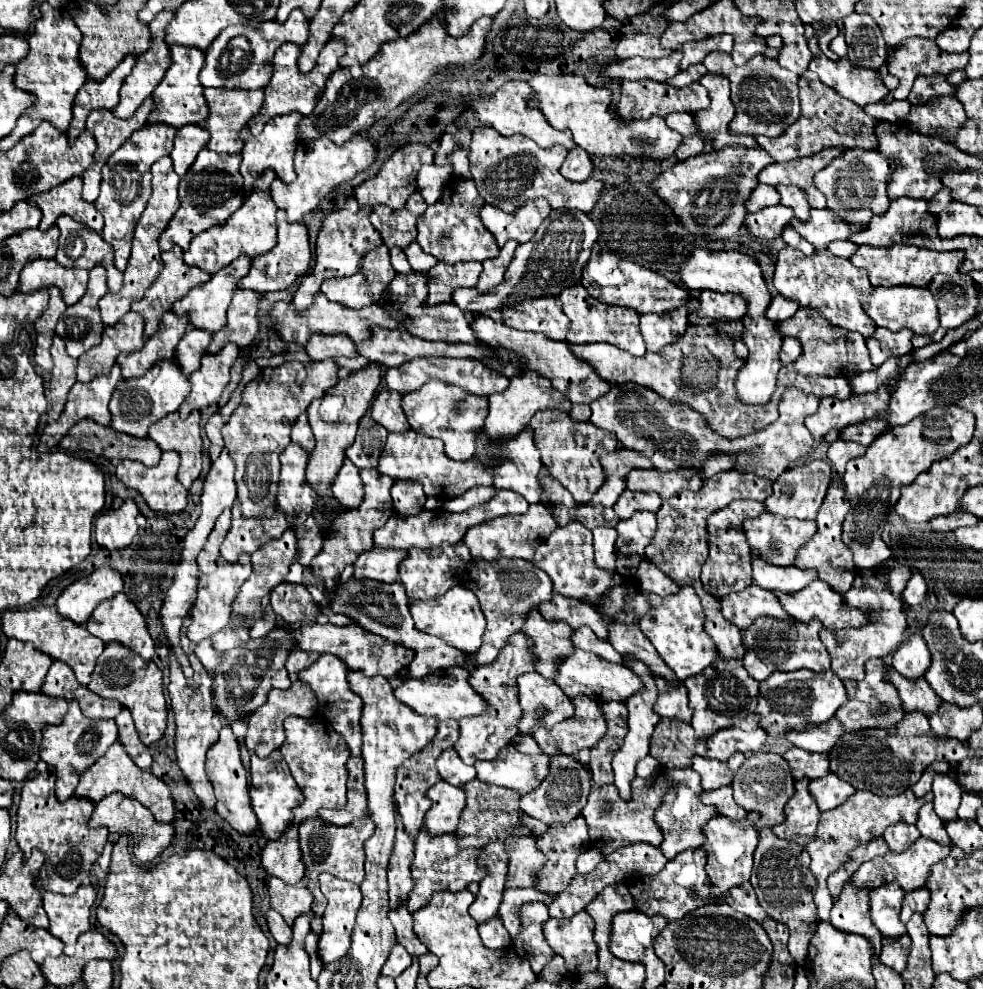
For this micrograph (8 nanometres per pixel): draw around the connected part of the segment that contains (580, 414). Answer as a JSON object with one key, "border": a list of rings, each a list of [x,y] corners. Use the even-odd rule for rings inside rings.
{"border":[[[572,404],[572,408],[568,413],[572,420],[586,422],[590,419],[591,409],[589,404]]]}

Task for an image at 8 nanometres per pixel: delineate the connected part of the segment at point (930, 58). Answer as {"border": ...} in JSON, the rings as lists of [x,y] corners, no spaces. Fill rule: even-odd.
{"border":[[[907,40],[899,52],[891,52],[889,56],[889,74],[899,78],[899,88],[893,90],[883,102],[893,102],[893,100],[903,100],[909,96],[911,86],[917,76],[925,74],[935,74],[935,72],[953,72],[953,70],[963,70],[967,64],[967,54],[947,54],[939,50],[939,46],[931,40]]]}

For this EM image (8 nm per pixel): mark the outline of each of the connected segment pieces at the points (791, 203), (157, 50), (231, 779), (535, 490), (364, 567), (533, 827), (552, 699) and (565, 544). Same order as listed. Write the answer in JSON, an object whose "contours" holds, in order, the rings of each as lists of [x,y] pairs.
{"contours":[[[[779,186],[777,192],[781,194],[781,204],[793,208],[795,218],[805,220],[805,222],[809,220],[809,210],[811,210],[811,208],[809,208],[809,204],[807,204],[805,194],[803,194],[797,186]]],[[[153,38],[149,50],[135,60],[133,72],[123,80],[121,100],[111,112],[115,112],[119,118],[131,118],[143,100],[155,92],[155,84],[163,80],[169,64],[171,58],[165,40]]],[[[223,722],[223,728],[219,732],[219,740],[209,748],[207,752],[207,762],[205,762],[205,770],[207,770],[207,778],[211,780],[213,788],[215,788],[215,796],[217,796],[217,806],[215,812],[227,820],[239,834],[243,836],[257,836],[257,816],[251,810],[249,804],[249,788],[247,788],[247,774],[245,768],[241,764],[239,758],[239,744],[231,732],[231,726],[227,722]]],[[[531,426],[523,428],[515,438],[511,438],[495,450],[499,464],[491,468],[493,486],[501,490],[513,490],[521,494],[529,504],[539,502],[541,486],[537,474],[541,470],[541,456],[533,444]]],[[[373,548],[363,552],[353,564],[355,580],[377,580],[377,582],[397,582],[397,566],[407,556],[407,552],[399,552],[399,548]]],[[[471,780],[471,784],[463,784],[466,796],[466,807],[461,815],[455,831],[457,844],[461,848],[479,848],[495,840],[505,840],[510,834],[513,836],[539,836],[547,830],[547,824],[525,816],[519,808],[519,796],[515,790],[499,788],[493,784],[483,784],[481,780]]],[[[531,672],[519,676],[517,684],[519,702],[523,708],[523,716],[519,720],[521,734],[529,734],[535,724],[551,728],[571,716],[571,698],[567,698],[553,680],[543,678],[537,672]]],[[[569,522],[567,526],[557,526],[555,532],[551,532],[551,536],[543,544],[539,544],[539,548],[535,550],[535,560],[531,562],[549,574],[555,592],[567,598],[593,602],[595,608],[599,608],[599,612],[603,612],[603,596],[615,584],[623,584],[623,576],[619,576],[617,572],[597,568],[593,560],[591,530],[585,528],[581,522]]]]}

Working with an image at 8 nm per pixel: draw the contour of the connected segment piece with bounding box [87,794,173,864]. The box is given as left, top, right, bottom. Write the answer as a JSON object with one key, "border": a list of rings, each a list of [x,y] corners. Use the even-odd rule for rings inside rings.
{"border":[[[111,794],[111,796],[103,798],[95,806],[93,816],[89,818],[87,824],[89,824],[89,828],[101,828],[101,826],[105,826],[109,832],[125,832],[125,834],[129,834],[131,836],[131,844],[133,844],[135,864],[149,864],[173,840],[173,826],[171,824],[159,824],[159,822],[155,822],[155,818],[151,816],[151,812],[147,812],[147,808],[143,804],[139,804],[133,798],[119,796],[119,794]]]}

